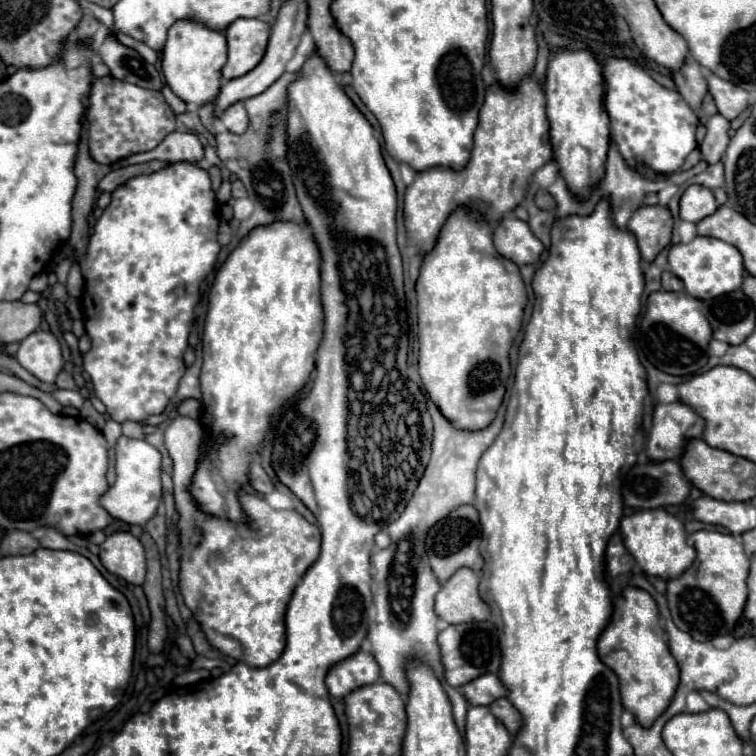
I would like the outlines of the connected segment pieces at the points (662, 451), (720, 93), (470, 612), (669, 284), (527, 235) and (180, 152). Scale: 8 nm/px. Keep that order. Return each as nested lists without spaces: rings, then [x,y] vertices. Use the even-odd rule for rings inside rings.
[[[676,400],[672,404],[658,404],[654,410],[654,424],[648,436],[646,454],[650,460],[672,460],[682,456],[684,440],[702,438],[706,420],[688,404]]]
[[[708,74],[708,92],[712,94],[718,112],[726,120],[734,120],[736,116],[740,116],[750,100],[750,94],[744,88],[738,88],[738,84],[730,84],[728,80],[722,80],[714,74]]]
[[[460,568],[436,594],[436,614],[448,624],[488,620],[490,608],[486,608],[486,602],[478,596],[478,580],[478,572]]]
[[[662,272],[662,288],[664,290],[672,290],[672,292],[680,292],[680,290],[684,290],[684,284],[672,272]]]
[[[504,216],[498,222],[494,230],[494,246],[498,254],[514,260],[518,266],[534,264],[544,250],[542,242],[530,232],[530,226],[514,216]]]
[[[172,132],[154,150],[128,156],[128,158],[116,162],[112,168],[130,166],[130,164],[136,164],[136,162],[150,162],[150,160],[162,160],[164,164],[170,164],[170,162],[196,164],[202,158],[204,158],[204,148],[202,148],[200,140],[196,138],[196,134],[192,134],[192,132],[184,132],[184,134]]]

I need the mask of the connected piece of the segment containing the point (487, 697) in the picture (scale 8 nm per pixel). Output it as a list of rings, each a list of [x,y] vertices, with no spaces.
[[[486,674],[470,684],[462,686],[462,694],[472,706],[490,706],[498,698],[506,698],[506,686],[498,680],[498,674]]]

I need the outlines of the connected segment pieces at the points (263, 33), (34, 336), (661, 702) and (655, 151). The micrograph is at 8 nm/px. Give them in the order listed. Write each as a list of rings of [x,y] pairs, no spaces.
[[[238,18],[226,30],[228,62],[222,68],[222,78],[232,80],[248,74],[258,66],[270,38],[270,24],[258,18]]]
[[[36,330],[24,338],[18,346],[16,360],[22,368],[34,374],[38,380],[54,382],[56,374],[62,370],[62,350],[52,332]]]
[[[626,586],[622,592],[614,594],[612,600],[614,614],[598,638],[598,656],[620,678],[618,682],[624,708],[634,714],[638,724],[648,728],[666,710],[674,696],[680,680],[678,664],[664,642],[664,632],[658,622],[658,606],[646,590]]]
[[[608,58],[608,60],[604,60],[602,70],[604,70],[604,80],[606,80],[604,106],[606,106],[608,116],[610,116],[610,138],[618,146],[624,160],[630,166],[636,166],[638,162],[648,164],[652,170],[656,170],[660,174],[670,174],[670,172],[680,170],[686,156],[698,144],[696,142],[696,130],[698,130],[700,120],[698,120],[696,112],[686,104],[686,100],[682,100],[682,96],[678,92],[660,86],[654,78],[650,78],[650,74],[646,74],[640,66],[636,66],[630,60]]]

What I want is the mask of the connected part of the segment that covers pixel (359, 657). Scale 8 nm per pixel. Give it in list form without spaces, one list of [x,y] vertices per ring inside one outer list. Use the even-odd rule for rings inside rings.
[[[358,650],[356,654],[344,658],[342,662],[334,664],[328,670],[326,686],[334,698],[342,700],[354,688],[376,682],[378,676],[380,676],[380,670],[374,656],[370,652]]]

